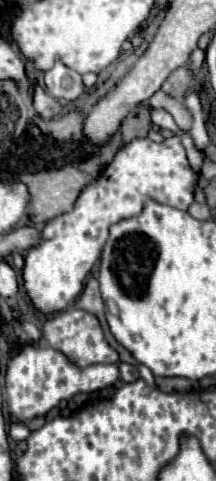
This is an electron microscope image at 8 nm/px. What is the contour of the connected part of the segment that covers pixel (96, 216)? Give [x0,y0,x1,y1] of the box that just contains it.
[23,135,197,313]

